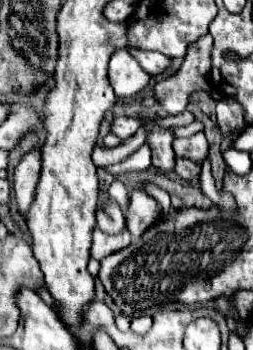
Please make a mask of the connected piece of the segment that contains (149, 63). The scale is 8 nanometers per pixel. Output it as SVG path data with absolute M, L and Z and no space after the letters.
M132 51L132 55L138 59L138 63L144 67L144 71L148 71L150 75L160 75L162 71L166 71L170 67L170 57L158 53L158 51Z

